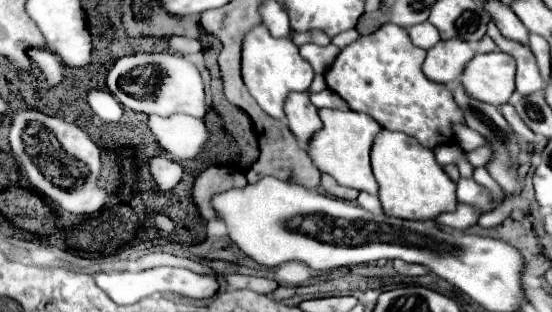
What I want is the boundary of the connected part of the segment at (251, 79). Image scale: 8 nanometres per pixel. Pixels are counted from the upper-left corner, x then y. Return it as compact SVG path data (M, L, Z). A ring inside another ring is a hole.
M266 25L252 27L242 41L242 81L256 103L274 119L284 119L284 101L290 91L308 91L314 71L306 59L300 57L298 47L288 39L276 39Z

